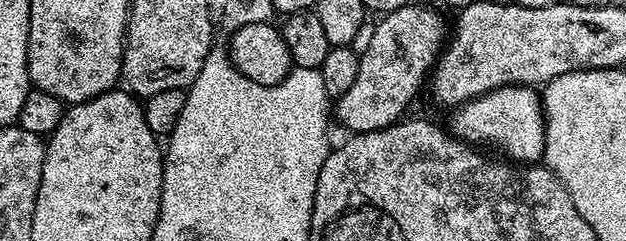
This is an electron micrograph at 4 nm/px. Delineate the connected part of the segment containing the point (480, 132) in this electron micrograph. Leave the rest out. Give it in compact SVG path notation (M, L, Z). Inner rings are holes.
M505 85L457 106L450 117L449 132L459 141L475 147L491 145L502 149L501 156L515 163L538 163L546 155L546 114L537 88Z

